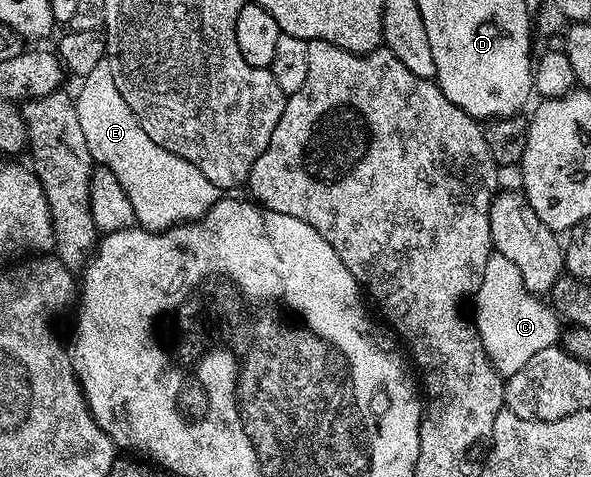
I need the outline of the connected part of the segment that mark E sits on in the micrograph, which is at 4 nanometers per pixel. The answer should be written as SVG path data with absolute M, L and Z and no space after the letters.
M103 59L92 68L92 72L83 77L83 82L78 94L75 95L75 106L80 119L80 128L83 129L85 143L88 144L89 154L97 165L107 166L117 175L119 184L125 190L133 206L137 223L147 230L166 230L180 223L192 222L202 218L218 202L222 192L218 186L212 184L200 168L196 168L183 157L168 152L160 147L145 132L139 123L139 118L132 112L127 100L116 88L116 80L113 79L111 64Z

